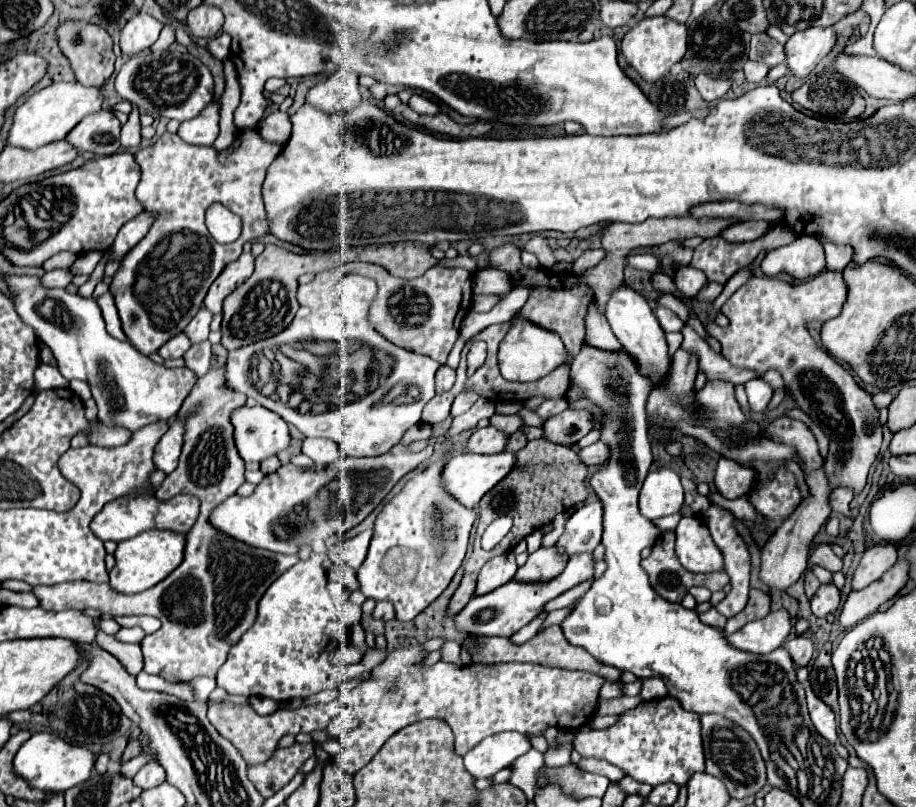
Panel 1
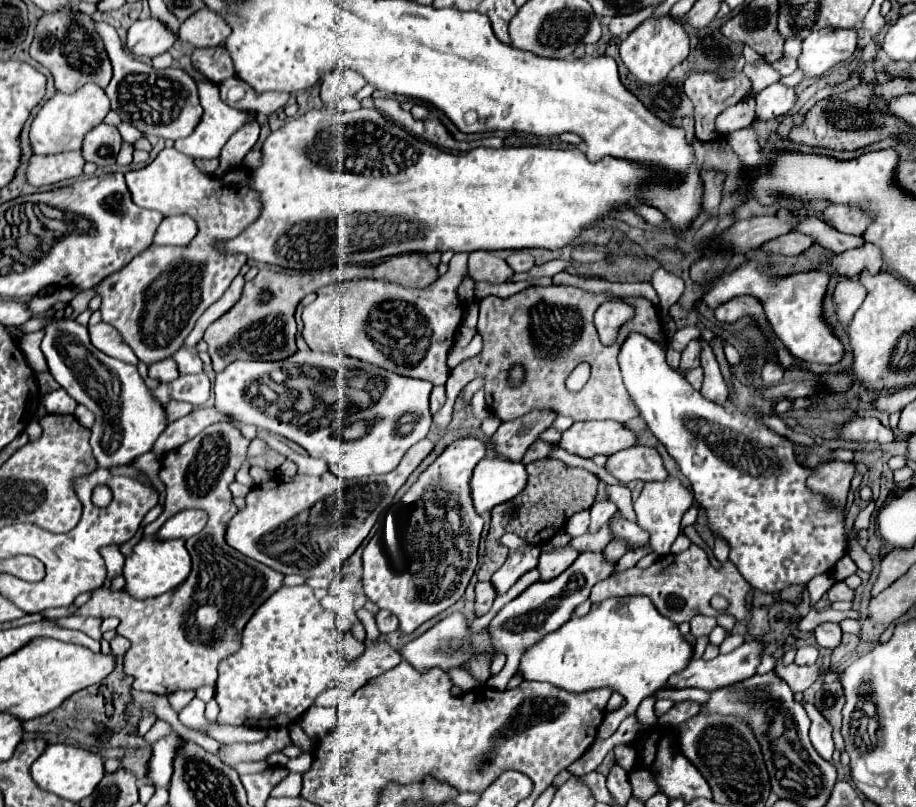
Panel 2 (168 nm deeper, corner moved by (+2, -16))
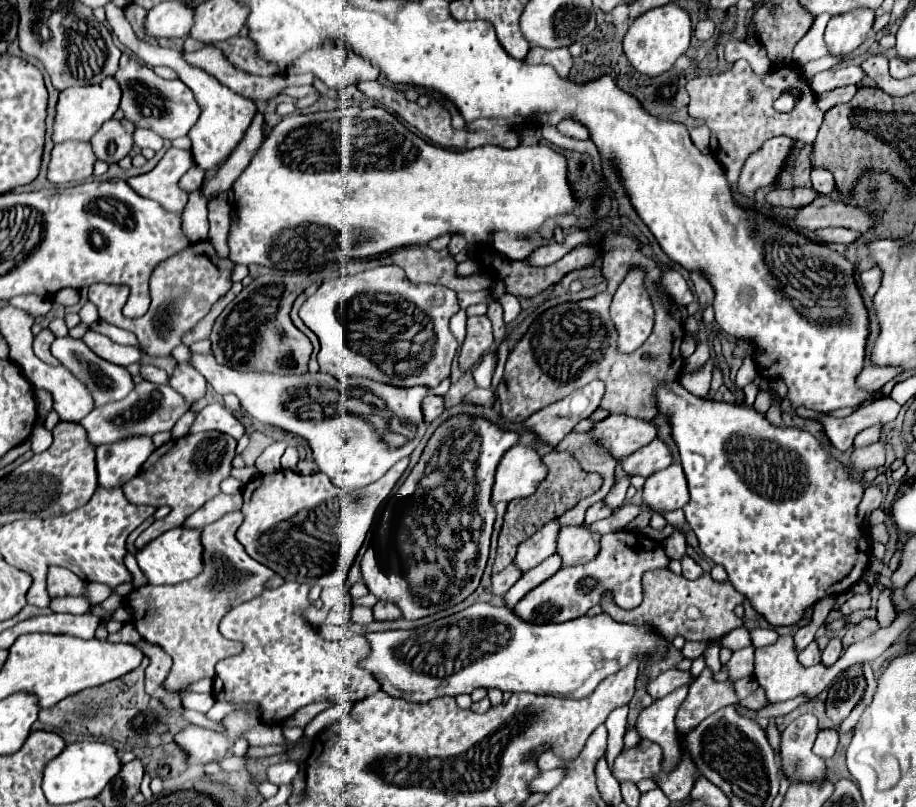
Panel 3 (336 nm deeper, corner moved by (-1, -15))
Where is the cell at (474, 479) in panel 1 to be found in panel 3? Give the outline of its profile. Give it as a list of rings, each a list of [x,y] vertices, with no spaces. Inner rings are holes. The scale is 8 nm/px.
[[[514,445],[504,453],[496,467],[494,487],[492,487],[492,503],[514,501],[520,497],[528,497],[536,491],[540,481],[546,475],[546,467],[540,461],[540,455],[522,445]]]

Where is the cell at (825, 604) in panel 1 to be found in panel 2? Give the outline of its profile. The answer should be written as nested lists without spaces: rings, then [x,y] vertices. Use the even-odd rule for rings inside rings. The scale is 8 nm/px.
[[[825,622],[815,630],[815,638],[817,638],[819,646],[823,646],[827,650],[835,650],[841,644],[841,628],[839,628],[839,624]]]

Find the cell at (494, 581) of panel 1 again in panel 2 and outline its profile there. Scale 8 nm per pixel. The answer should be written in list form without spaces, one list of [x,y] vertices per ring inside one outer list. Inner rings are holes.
[[[513,533],[507,534],[511,534],[511,536],[507,536],[509,540],[503,538],[503,542],[505,542],[503,545],[509,549],[507,562],[491,578],[491,582],[493,582],[493,586],[495,586],[495,590],[499,594],[507,592],[507,588],[511,584],[515,584],[519,576],[533,570],[537,566],[537,562],[539,562],[539,554],[541,554],[541,546],[529,544],[527,540],[520,538],[516,534],[515,536],[513,536]]]

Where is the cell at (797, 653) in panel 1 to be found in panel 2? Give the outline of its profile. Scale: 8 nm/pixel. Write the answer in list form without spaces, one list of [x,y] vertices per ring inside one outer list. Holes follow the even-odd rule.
[[[803,646],[803,648],[797,650],[795,662],[799,666],[803,666],[803,664],[815,664],[815,660],[817,660],[817,648],[815,646]]]

